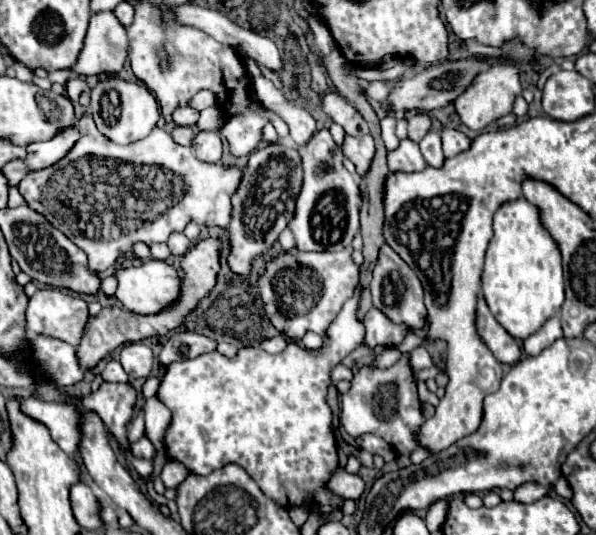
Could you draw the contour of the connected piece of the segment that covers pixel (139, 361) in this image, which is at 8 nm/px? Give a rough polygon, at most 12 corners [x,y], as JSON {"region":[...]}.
{"region":[[142,342],[122,348],[120,362],[132,380],[146,378],[154,354]]}

